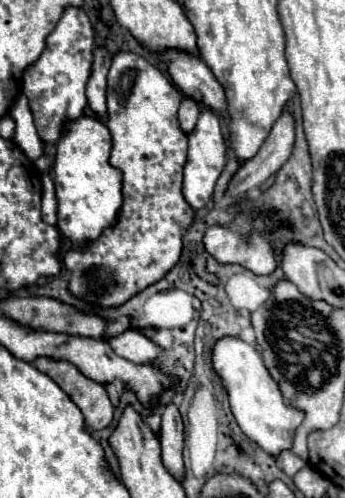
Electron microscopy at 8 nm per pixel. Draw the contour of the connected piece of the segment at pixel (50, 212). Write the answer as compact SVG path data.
M48 174L42 176L42 218L46 224L56 226L58 220L58 204L56 204L56 194L54 194L54 184Z

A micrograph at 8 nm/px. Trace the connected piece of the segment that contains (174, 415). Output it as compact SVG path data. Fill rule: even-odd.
M168 404L162 414L162 432L160 432L160 446L162 446L162 460L168 472L182 482L186 468L184 468L184 424L178 408Z

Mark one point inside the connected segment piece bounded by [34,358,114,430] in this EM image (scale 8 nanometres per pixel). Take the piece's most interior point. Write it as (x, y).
(91, 398)

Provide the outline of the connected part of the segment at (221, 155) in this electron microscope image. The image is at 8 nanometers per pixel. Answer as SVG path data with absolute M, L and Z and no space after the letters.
M204 110L196 122L196 128L188 134L188 162L184 166L184 198L194 210L204 208L214 192L216 180L226 164L226 144L222 136L219 117L212 110Z

